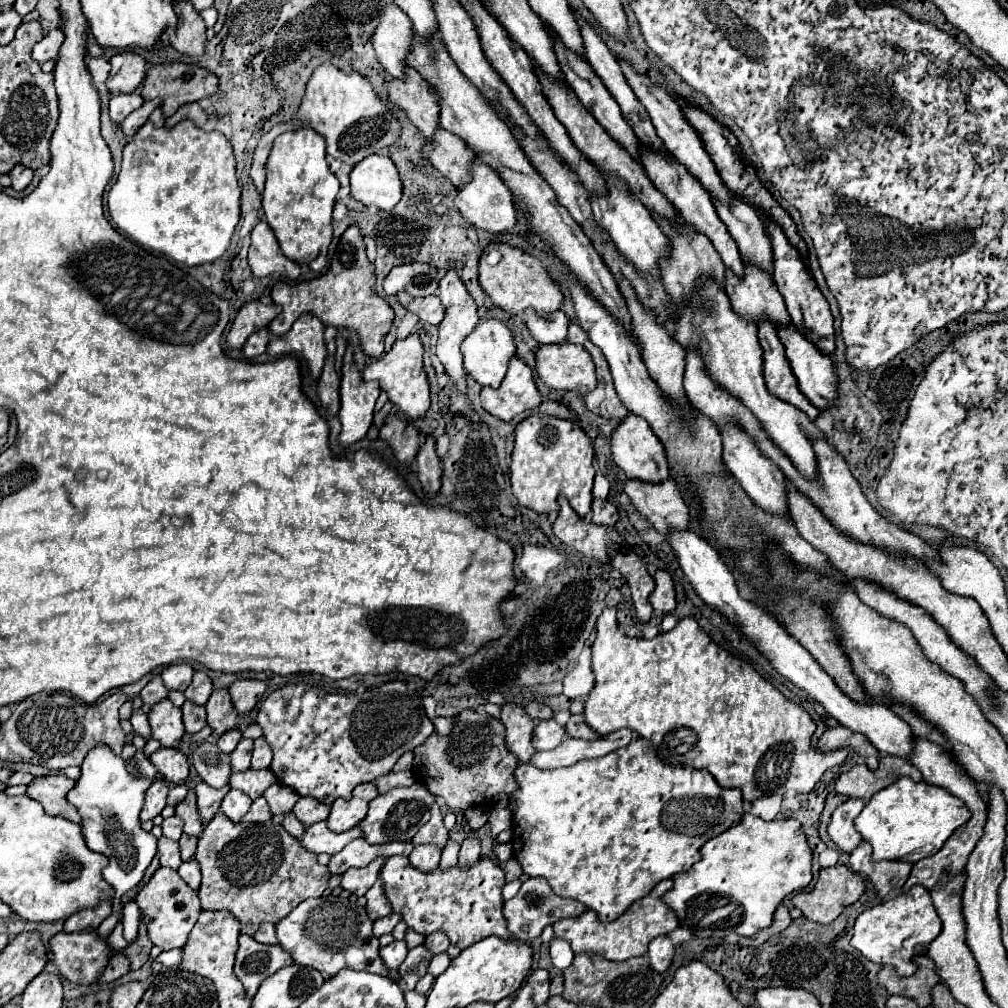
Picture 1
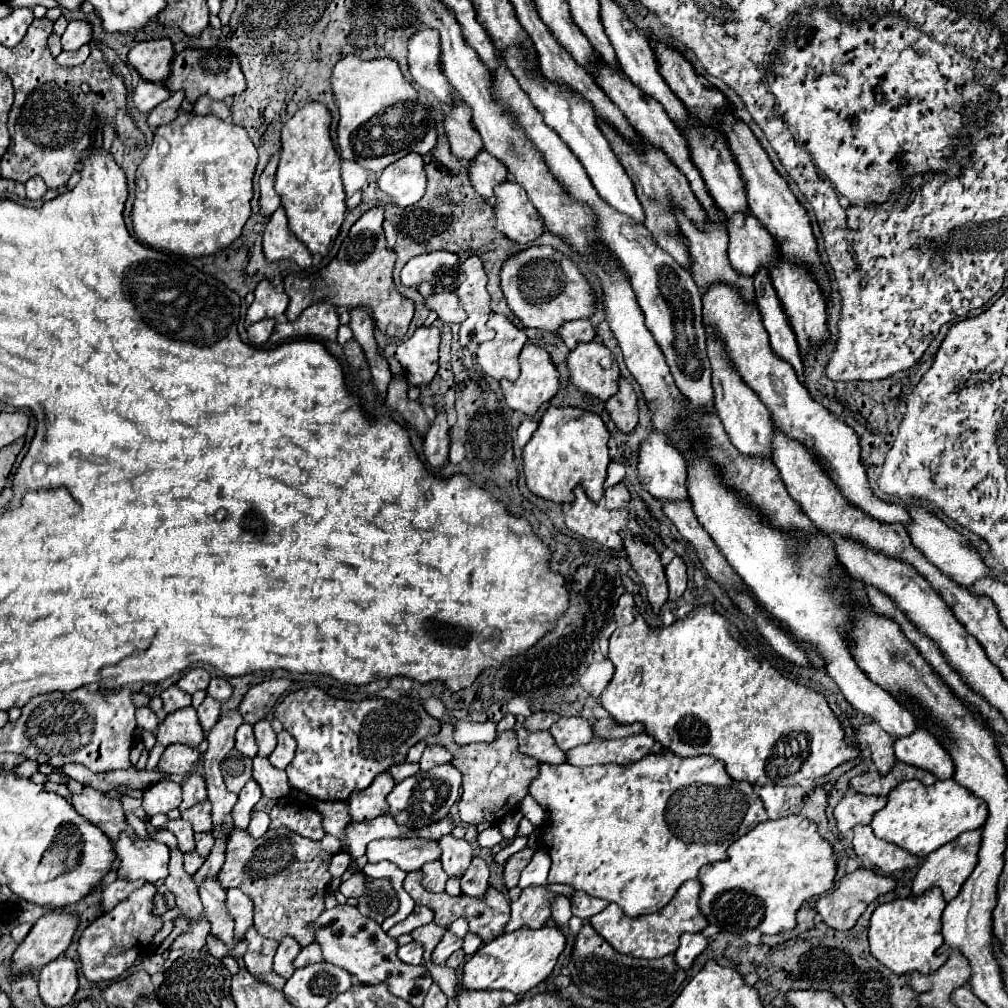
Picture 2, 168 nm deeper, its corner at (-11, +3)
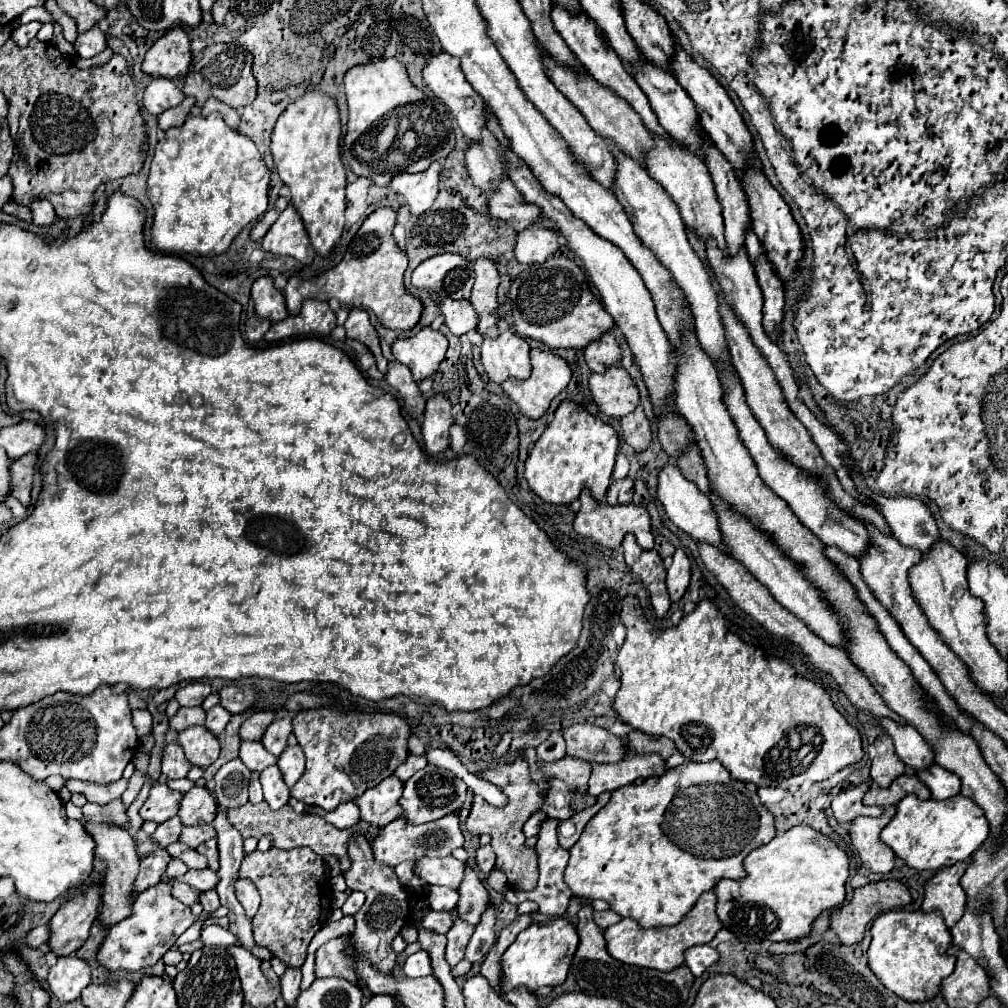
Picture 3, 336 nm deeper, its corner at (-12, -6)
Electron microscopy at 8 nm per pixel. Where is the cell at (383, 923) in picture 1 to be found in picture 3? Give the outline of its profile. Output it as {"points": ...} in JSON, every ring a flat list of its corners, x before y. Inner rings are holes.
{"points":[[430,910,430,912,426,912,422,916,418,926,424,928,424,930,430,930,430,932,446,934,450,930,450,924,452,924,452,920,450,920,448,912,434,912,434,910]]}

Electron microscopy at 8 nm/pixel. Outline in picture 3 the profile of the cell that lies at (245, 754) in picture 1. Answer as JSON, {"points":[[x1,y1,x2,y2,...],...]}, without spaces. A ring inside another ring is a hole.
{"points":[[282,716,282,718,276,718,276,720,268,726,266,734,262,736,262,744,264,744,264,748,266,748,270,754,280,756,282,750,286,748,286,738,288,738,288,734,292,732,290,722,292,722,290,716]]}

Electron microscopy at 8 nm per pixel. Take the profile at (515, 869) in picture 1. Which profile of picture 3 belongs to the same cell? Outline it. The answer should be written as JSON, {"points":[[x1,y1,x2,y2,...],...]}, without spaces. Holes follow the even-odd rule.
{"points":[[516,758,514,762,502,762,502,760,490,762,486,768,480,770,480,778,496,784,508,796,508,804,498,808,498,806,488,804,480,796,474,796,472,810,470,810,470,816,464,826,474,836,480,836,480,834,492,836,490,844,496,852,496,866,506,872,508,884,512,890,532,890,538,882,538,854,534,848,526,846,526,842,524,842,526,836,522,832,522,826,532,816,532,812,538,810,546,802,548,790,542,790,540,784,536,780,532,780,526,758]]}

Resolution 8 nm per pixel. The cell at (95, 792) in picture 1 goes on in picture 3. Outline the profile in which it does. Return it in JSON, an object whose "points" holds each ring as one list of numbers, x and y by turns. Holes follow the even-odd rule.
{"points":[[162,878,164,882,168,882,170,886,172,886,172,896,174,898,178,898,182,904,186,904,186,906,190,906,192,902,196,902,198,900,198,892,194,890,194,888,190,888,188,884,184,884,184,882,180,882,180,880,176,880,176,878]]}

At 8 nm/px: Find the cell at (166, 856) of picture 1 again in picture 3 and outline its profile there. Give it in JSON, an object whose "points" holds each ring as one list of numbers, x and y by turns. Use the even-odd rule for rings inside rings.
{"points":[[204,868,204,870,188,870,182,880,186,884,190,884,192,888,196,888,196,890,210,890,210,888,216,886,218,876,216,876,214,870]]}

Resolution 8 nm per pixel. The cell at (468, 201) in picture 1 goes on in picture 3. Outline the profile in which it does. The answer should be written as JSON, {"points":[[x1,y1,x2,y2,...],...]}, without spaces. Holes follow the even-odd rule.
{"points":[[532,224,532,226,524,228,522,232,518,232,514,254,516,254,518,262,536,264,536,262,544,262,558,248,560,248,560,244,558,244,556,232,552,232,550,228]]}

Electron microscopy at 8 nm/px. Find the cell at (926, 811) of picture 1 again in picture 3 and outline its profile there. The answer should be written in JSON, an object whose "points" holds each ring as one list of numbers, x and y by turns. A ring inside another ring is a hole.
{"points":[[932,764,928,770,918,770,916,776,924,786,930,788,934,800,930,798,922,802,914,794,904,796,896,806,896,814,882,830,880,840,890,846,894,854,902,858,908,866,918,870,938,870,946,864,968,860,986,842,990,834,990,824,984,816,984,810,974,800,958,794,958,776,944,770,942,766]]}

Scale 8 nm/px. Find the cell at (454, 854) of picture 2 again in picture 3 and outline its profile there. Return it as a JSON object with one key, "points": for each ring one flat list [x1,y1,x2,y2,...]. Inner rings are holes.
{"points":[[466,864,464,868,464,878,458,886,458,914,462,916,464,922,476,926,480,922,480,914,482,908,486,908,486,904,490,904,490,896,486,892,486,888,482,886,480,878,476,876,474,868]]}

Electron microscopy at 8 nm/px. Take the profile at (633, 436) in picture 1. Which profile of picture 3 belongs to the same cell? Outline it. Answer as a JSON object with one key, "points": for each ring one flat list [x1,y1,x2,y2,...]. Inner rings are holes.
{"points":[[664,464,658,474,658,492,656,498,664,506,668,518,686,534,690,534,694,540,706,540,708,544,718,544,722,548,722,534,718,530,718,518,714,516,714,508,702,492,698,492,698,486,694,486,690,480,686,480,674,464]]}

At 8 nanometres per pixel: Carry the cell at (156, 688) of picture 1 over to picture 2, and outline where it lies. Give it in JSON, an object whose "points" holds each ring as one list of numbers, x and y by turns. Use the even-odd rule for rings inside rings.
{"points":[[175,685,167,687,161,693,161,697,163,697,163,709,165,709,165,713,173,713,173,711,179,711,179,709,191,705,191,695,187,695,185,691,177,689]]}

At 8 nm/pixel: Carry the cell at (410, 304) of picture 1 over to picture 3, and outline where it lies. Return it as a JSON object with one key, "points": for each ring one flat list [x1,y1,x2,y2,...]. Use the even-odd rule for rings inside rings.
{"points":[[442,300,440,312,446,318,446,326,454,336,462,336,476,328,478,316,474,308,468,304,468,300]]}

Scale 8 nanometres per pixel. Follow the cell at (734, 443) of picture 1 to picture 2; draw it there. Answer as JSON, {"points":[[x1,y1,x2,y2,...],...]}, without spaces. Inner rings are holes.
{"points":[[707,335,707,357,711,361,713,369,713,389,715,389,715,409,719,419,725,425,725,431,731,439,731,443,743,453,743,455,755,455,755,457,769,457,771,455,771,439,773,439,773,421,769,411,765,411,765,405,757,399,755,391,749,391,745,383,741,383,741,375,737,375,737,369,733,363,729,363,729,355,725,355,725,347,713,339,713,335]]}

